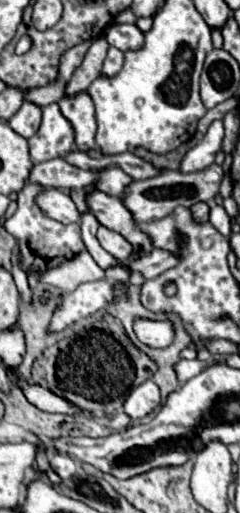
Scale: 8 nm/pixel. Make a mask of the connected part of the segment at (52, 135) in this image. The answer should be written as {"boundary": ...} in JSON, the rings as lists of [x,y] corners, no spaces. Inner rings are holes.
{"boundary":[[[58,104],[42,108],[42,124],[34,138],[28,140],[32,160],[62,158],[74,148],[74,132],[62,116]]]}

